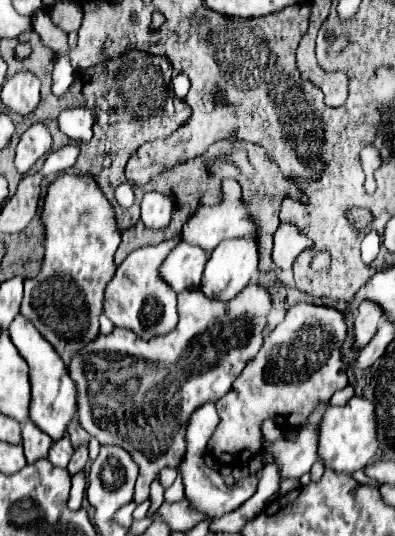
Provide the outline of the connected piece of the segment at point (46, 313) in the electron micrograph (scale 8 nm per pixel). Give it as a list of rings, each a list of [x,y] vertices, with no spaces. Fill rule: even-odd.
[[[60,176],[48,188],[42,210],[42,222],[46,226],[44,264],[34,280],[24,282],[20,314],[26,316],[40,334],[54,344],[66,364],[70,364],[70,356],[80,352],[80,348],[98,334],[102,292],[116,272],[114,252],[120,244],[120,232],[114,222],[114,208],[90,176]]]

